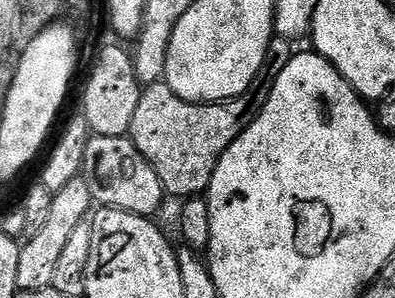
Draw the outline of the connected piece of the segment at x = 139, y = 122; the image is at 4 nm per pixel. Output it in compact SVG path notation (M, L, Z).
M276 36L267 49L265 63L255 77L255 82L246 93L234 97L232 101L194 105L177 96L163 79L148 84L140 92L129 136L137 151L141 151L153 171L157 171L157 179L161 179L164 194L171 196L172 193L178 199L206 194L213 179L213 171L217 171L217 163L221 163L221 155L225 155L232 143L255 122L273 91L273 83L277 83L281 71L285 71L292 56L292 42Z

